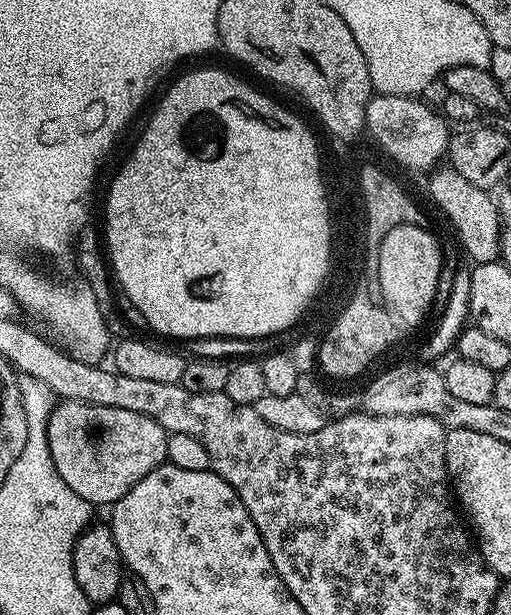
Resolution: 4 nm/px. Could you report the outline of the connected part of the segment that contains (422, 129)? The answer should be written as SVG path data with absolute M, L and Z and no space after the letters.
M376 93L368 110L367 134L376 138L377 145L394 162L412 171L428 173L447 156L450 124L439 110L427 107L422 100L411 95Z

